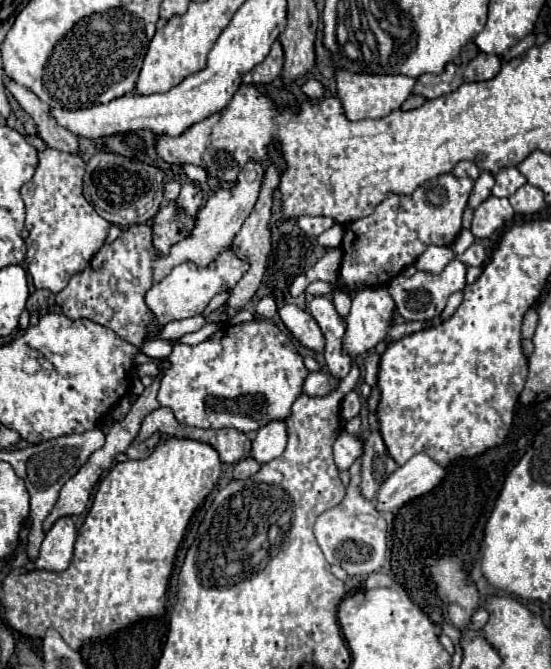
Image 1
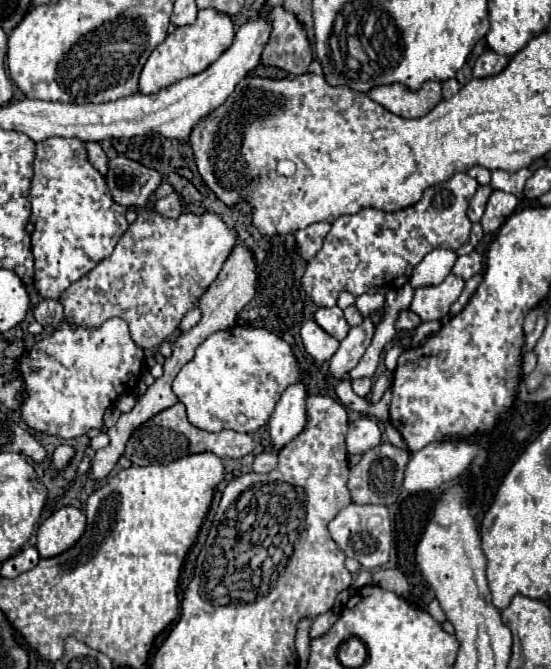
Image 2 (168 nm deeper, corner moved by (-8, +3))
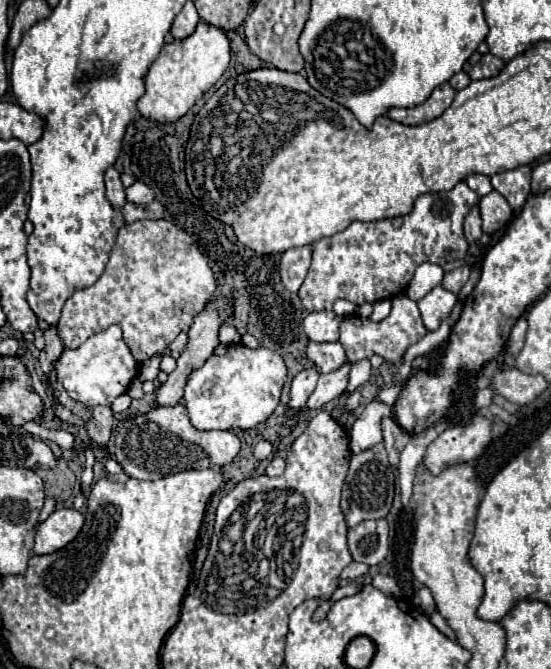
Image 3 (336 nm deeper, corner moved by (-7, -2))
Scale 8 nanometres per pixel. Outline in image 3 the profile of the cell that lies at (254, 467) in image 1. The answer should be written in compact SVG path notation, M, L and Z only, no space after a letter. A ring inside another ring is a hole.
M273 457L265 469L265 473L269 477L279 477L283 471L285 471L285 459L281 459L281 457Z

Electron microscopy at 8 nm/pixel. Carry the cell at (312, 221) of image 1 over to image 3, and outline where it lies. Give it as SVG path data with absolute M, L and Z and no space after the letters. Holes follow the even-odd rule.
M311 245L289 249L281 255L279 261L279 275L281 283L285 283L285 289L291 293L297 293L307 271L311 265Z

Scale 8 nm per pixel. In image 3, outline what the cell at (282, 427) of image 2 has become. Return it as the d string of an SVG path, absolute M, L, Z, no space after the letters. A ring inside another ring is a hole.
M307 367L307 369L299 371L299 373L293 377L293 383L291 383L291 401L289 401L289 407L291 407L291 411L293 411L293 417L287 419L287 425L289 425L289 427L295 427L295 425L297 425L299 409L305 405L307 397L313 393L319 375L321 375L321 373L317 371L317 367Z

